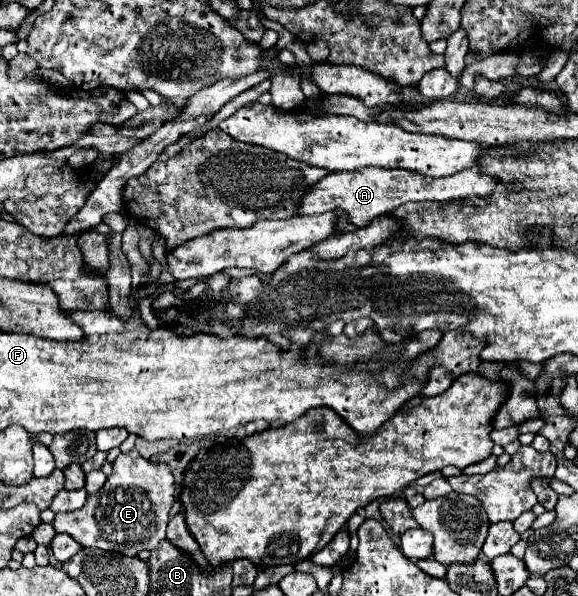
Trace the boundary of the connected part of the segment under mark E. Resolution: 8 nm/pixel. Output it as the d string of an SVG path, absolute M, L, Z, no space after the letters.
M136 449L120 453L112 467L114 471L108 475L104 487L94 495L88 495L82 509L58 513L52 525L58 533L68 533L82 547L96 547L136 557L144 549L152 551L166 537L170 509L178 495L174 475L168 463L148 461Z

